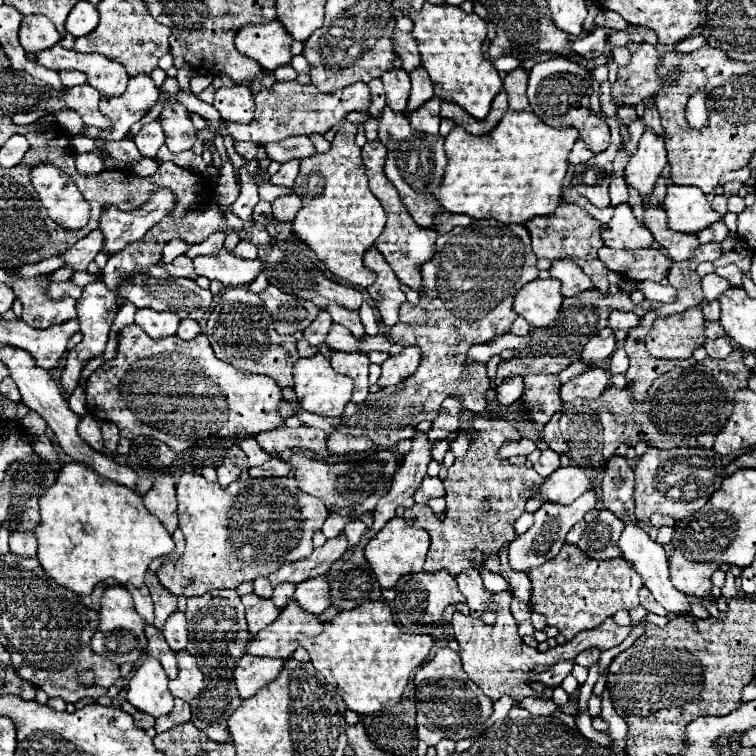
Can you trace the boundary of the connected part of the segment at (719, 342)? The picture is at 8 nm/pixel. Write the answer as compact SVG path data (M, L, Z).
M728 337L706 339L704 347L706 347L708 355L710 355L710 357L714 357L714 359L726 359L726 357L732 353L732 349L734 349L734 345L732 345L732 339L728 339Z

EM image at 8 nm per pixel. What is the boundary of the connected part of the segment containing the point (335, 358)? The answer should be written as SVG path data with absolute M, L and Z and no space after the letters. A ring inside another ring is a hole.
M332 351L330 363L336 373L348 375L354 379L354 395L352 401L360 403L368 397L368 357L362 357L360 353L342 353L342 351Z

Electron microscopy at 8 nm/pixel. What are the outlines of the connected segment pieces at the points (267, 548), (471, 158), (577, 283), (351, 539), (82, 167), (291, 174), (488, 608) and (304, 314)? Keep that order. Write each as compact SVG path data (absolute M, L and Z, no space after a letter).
M184 473L176 485L178 491L178 517L180 529L186 539L184 555L176 561L166 561L156 577L176 597L196 597L214 589L236 589L244 581L256 577L268 577L284 563L304 559L312 553L312 535L322 529L328 509L320 499L300 491L292 477L268 477L268 479L238 479L222 489L218 483L206 481L202 475Z
M508 111L488 135L480 137L456 125L444 143L448 165L434 197L448 213L496 219L504 225L550 215L560 205L562 181L568 173L568 151L576 139L576 129L554 129L526 111Z
M558 259L550 265L550 275L562 283L562 297L574 297L580 291L592 289L592 281L570 259Z
M350 521L350 523L346 525L344 533L346 533L346 537L348 537L348 545L350 545L350 549L352 549L354 545L360 543L360 537L362 537L364 531L366 531L366 525L364 525L362 521Z
M82 153L82 155L76 155L76 169L80 171L80 175L100 173L104 169L104 159L98 153Z
M284 163L284 165L280 167L280 171L270 177L270 183L272 183L272 185L278 185L278 187L288 187L288 189L292 189L292 187L294 187L294 181L296 181L296 177L298 177L298 171L300 171L298 165L300 165L300 163Z
M478 569L462 571L462 573L456 577L456 583L458 583L458 589L462 591L462 595L468 599L470 615L472 615L474 619L480 619L484 613L494 613L494 611L496 611L496 603L492 601L492 595L494 595L494 593L490 593L490 591L484 587Z
M274 285L266 287L260 293L260 297L266 309L272 313L276 331L280 335L294 335L296 331L306 329L306 325L310 325L316 319L316 315L322 311L318 305L306 299L298 299L294 295L282 293Z

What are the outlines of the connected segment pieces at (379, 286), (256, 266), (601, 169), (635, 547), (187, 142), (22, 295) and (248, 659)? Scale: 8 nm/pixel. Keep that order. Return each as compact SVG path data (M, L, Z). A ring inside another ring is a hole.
M376 247L366 251L364 265L376 273L376 283L368 287L368 293L382 315L382 323L392 327L398 319L398 307L406 301L406 295L400 289L400 281L396 279L394 271L390 269L390 265Z
M214 251L210 255L198 255L194 259L194 269L198 269L198 275L208 277L210 281L220 281L230 287L248 285L254 281L262 270L262 262L259 259L240 259L236 255L222 251Z
M606 117L606 123L612 129L610 147L588 159L588 163L576 165L572 175L572 185L582 197L586 197L596 207L608 207L608 183L612 179L612 161L622 145L620 125L616 123L616 119Z
M626 523L626 529L622 531L622 537L620 537L620 541L618 541L618 547L622 549L624 559L628 559L628 563L632 563L632 567L642 575L646 589L654 595L654 599L656 599L670 615L692 615L688 597L686 597L684 593L680 593L678 589L674 589L674 585L672 585L672 581L670 581L666 551L664 551L662 545L658 545L656 541L652 541L652 539L648 537L648 533L646 533L644 529L640 529L638 525Z
M166 79L160 87L160 93L166 93L166 105L160 113L160 125L166 135L166 147L172 153L192 149L196 143L198 131L190 119L190 113L178 101L178 83L176 79Z
M46 275L35 279L10 279L8 287L16 293L16 299L22 303L24 313L22 321L34 329L46 329L56 323L76 319L76 301L70 297L48 299L48 281Z
M244 655L234 669L234 683L238 689L238 697L240 699L252 697L258 689L276 679L282 665L284 665L282 659Z

